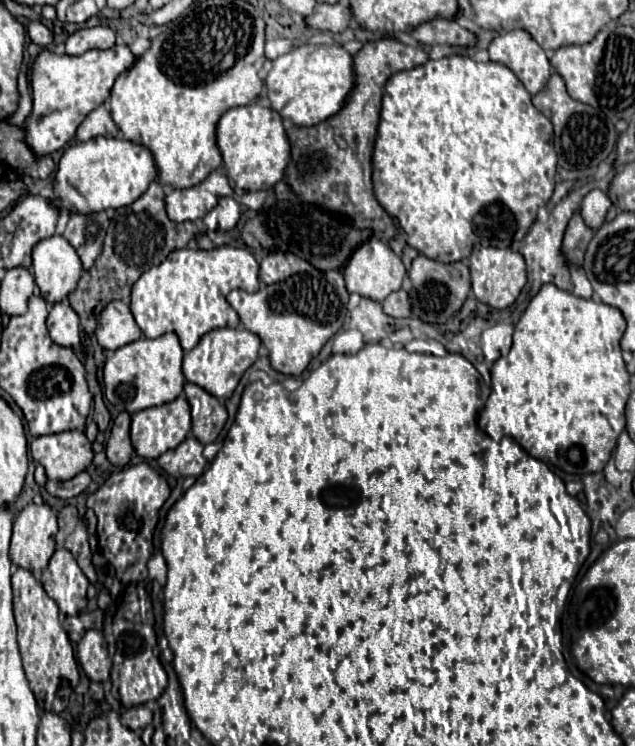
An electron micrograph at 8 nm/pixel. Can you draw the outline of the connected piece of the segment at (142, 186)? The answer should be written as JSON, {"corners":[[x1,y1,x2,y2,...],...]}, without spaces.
{"corners":[[94,137,86,143,78,143,78,145,70,145,60,163,58,163,58,171,56,171,56,181,54,181,54,193,56,199,52,199,52,205,56,207,68,207,70,211,78,211,78,213,94,213,94,211,104,211,104,209,118,209,118,207,126,207,130,203,134,203,134,199,138,199,152,181,158,179,158,169,156,169,156,161,154,155,150,153,150,149,146,149,144,145,132,143,128,139,108,139,108,137]]}

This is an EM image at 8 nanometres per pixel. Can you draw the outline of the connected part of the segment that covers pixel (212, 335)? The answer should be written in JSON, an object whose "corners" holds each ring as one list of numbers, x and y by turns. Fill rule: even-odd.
{"corners":[[244,327,214,329,210,333,206,333,200,339,200,343,184,355,182,371,184,371,186,381,198,383,202,389,210,391,210,395,214,395,214,397,228,399,234,393,244,371,258,359,258,349,260,349,260,337,250,333]]}

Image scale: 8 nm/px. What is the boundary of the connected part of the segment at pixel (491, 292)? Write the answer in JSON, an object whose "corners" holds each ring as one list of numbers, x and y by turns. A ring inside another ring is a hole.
{"corners":[[475,246,472,255,468,259,470,275,472,275,472,291,478,301,494,307,494,309,506,309,510,307,516,297,520,295,522,287,526,285,526,263,520,253,514,253,510,249,496,249,496,247]]}

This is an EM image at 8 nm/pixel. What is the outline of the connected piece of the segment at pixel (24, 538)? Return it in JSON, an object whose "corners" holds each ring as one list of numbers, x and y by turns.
{"corners":[[26,505,14,521,10,543,12,561,18,567,30,569,38,575,42,569,48,567,48,561,54,555,56,533,58,515,50,505]]}

